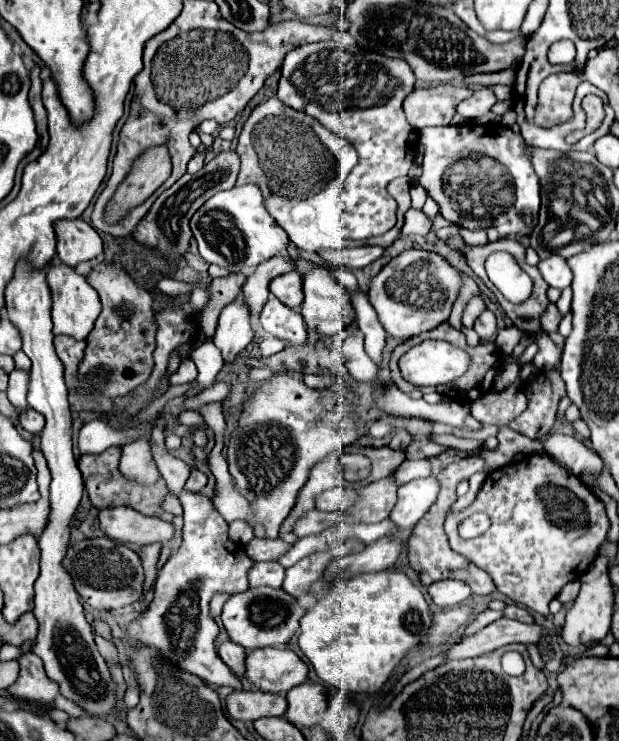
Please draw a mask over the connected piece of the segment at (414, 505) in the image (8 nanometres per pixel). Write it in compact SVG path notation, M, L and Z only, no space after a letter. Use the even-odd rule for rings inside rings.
M434 476L416 478L398 488L398 502L390 512L390 520L398 532L412 530L416 522L428 512L438 494L438 482Z

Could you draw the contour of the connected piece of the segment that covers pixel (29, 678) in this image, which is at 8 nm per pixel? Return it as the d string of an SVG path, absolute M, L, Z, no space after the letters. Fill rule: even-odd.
M28 652L26 656L20 658L20 676L8 690L12 696L60 708L60 710L68 712L72 718L80 718L84 714L80 706L76 706L68 698L60 696L56 682L52 682L46 676L42 660L36 658L34 652Z

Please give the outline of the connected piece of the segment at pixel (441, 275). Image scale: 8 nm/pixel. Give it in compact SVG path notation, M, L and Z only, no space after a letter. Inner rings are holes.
M412 248L392 258L380 270L380 274L370 282L368 298L386 334L398 340L408 340L448 320L452 304L458 298L460 286L462 272L456 270L448 260L444 260L436 252Z

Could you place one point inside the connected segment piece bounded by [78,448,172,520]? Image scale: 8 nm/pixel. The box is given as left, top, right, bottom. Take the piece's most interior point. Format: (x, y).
(106, 486)

